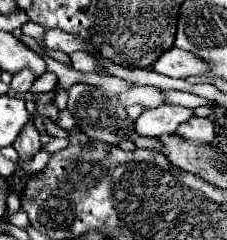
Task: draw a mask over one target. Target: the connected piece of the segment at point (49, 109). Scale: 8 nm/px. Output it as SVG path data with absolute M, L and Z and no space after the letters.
M54 91L38 93L38 95L34 95L34 97L36 97L36 111L38 111L38 115L46 115L46 117L50 117L52 121L56 121L56 117L58 117L58 109L52 105Z

